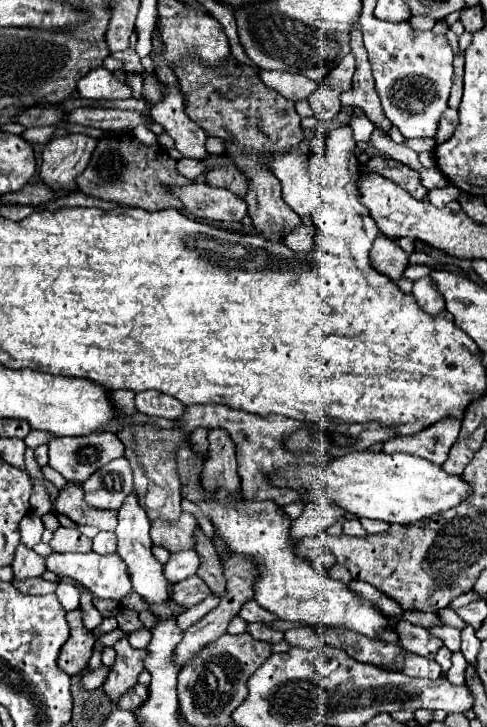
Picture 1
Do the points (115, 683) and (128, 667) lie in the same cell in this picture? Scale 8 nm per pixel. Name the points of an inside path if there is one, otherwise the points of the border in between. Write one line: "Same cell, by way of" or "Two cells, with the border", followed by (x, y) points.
Same cell, by way of (123, 677)

